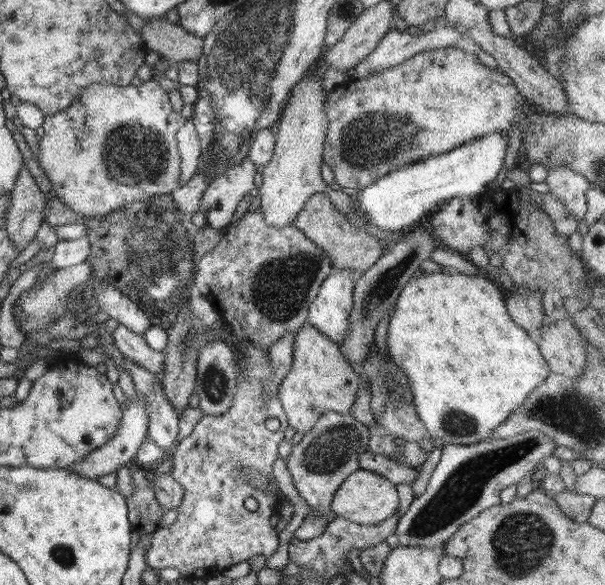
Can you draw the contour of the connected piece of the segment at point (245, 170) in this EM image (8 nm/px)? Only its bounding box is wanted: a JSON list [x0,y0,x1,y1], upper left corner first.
[191,158,260,229]

